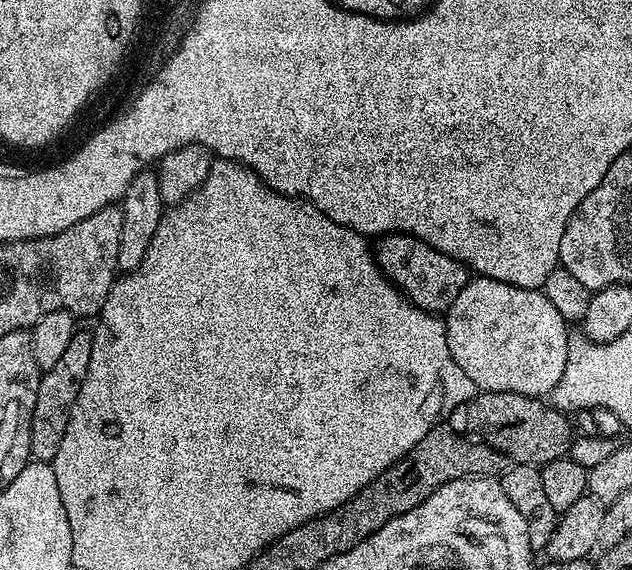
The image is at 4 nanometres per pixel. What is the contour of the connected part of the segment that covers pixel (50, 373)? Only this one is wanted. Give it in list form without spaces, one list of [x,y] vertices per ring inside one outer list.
[[[84,328],[77,329],[74,340],[70,340],[65,354],[58,359],[54,368],[43,371],[38,384],[38,400],[34,400],[34,416],[30,420],[30,448],[35,461],[51,464],[54,456],[58,456],[58,448],[62,448],[62,436],[66,436],[66,424],[72,415],[72,405],[82,388],[82,380],[86,380],[86,368],[90,368],[90,352],[92,351],[91,333]]]

